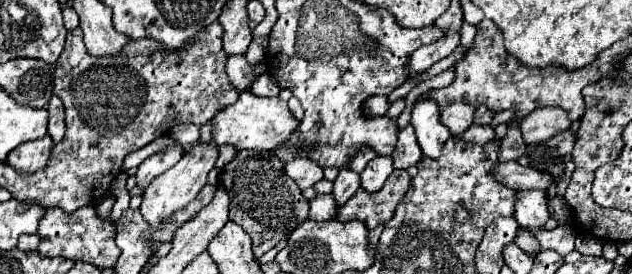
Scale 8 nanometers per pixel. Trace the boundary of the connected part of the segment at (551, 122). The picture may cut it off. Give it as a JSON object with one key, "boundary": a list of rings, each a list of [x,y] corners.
{"boundary":[[[544,107],[538,111],[532,111],[522,123],[520,131],[524,137],[524,143],[544,143],[546,139],[570,129],[570,119],[566,111],[558,107]]]}

